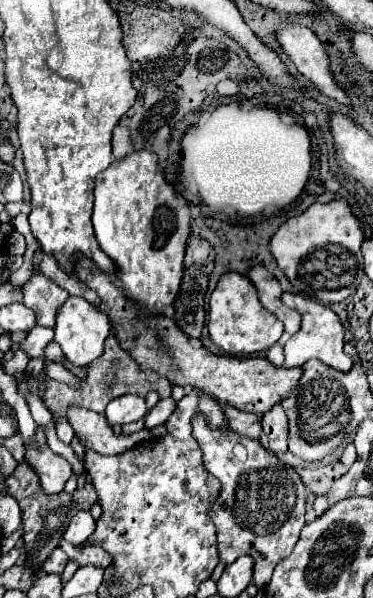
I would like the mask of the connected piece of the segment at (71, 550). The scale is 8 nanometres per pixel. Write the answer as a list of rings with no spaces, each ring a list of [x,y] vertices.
[[[63,538],[60,540],[59,547],[68,555],[72,561],[76,561],[80,567],[82,565],[96,565],[106,569],[110,565],[110,555],[102,547],[92,547],[92,545],[82,545],[80,549],[73,546]]]

